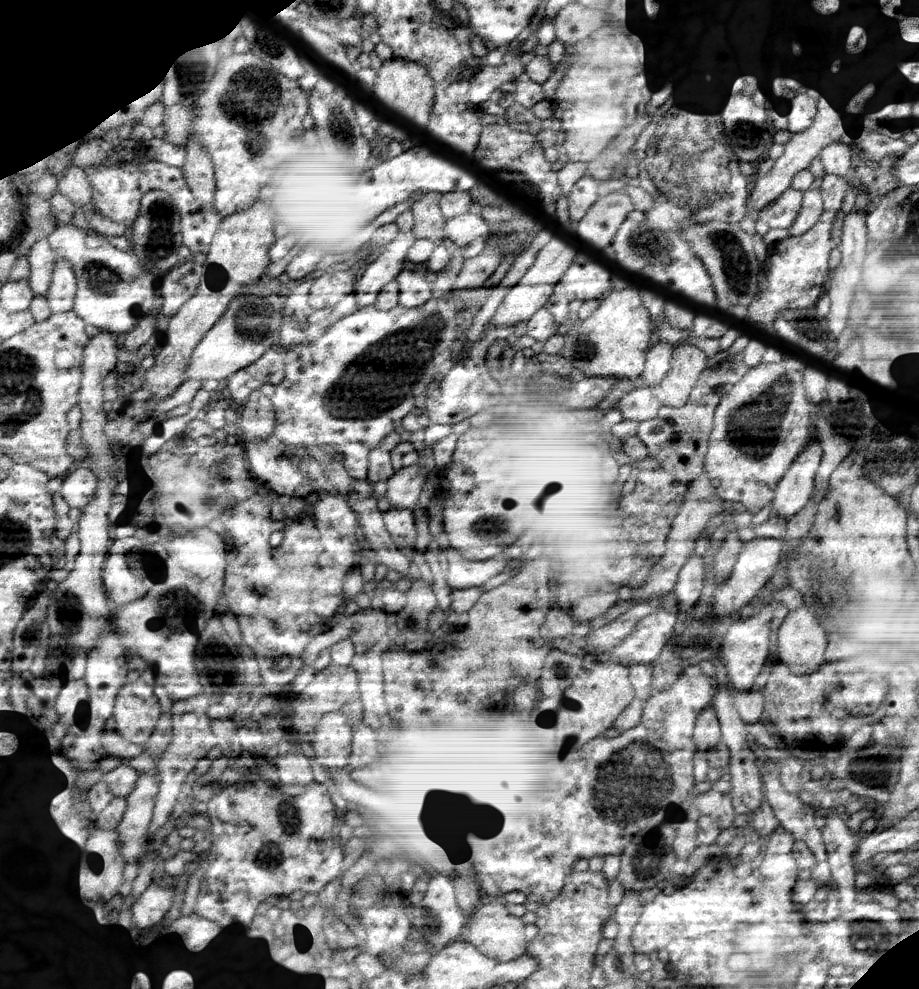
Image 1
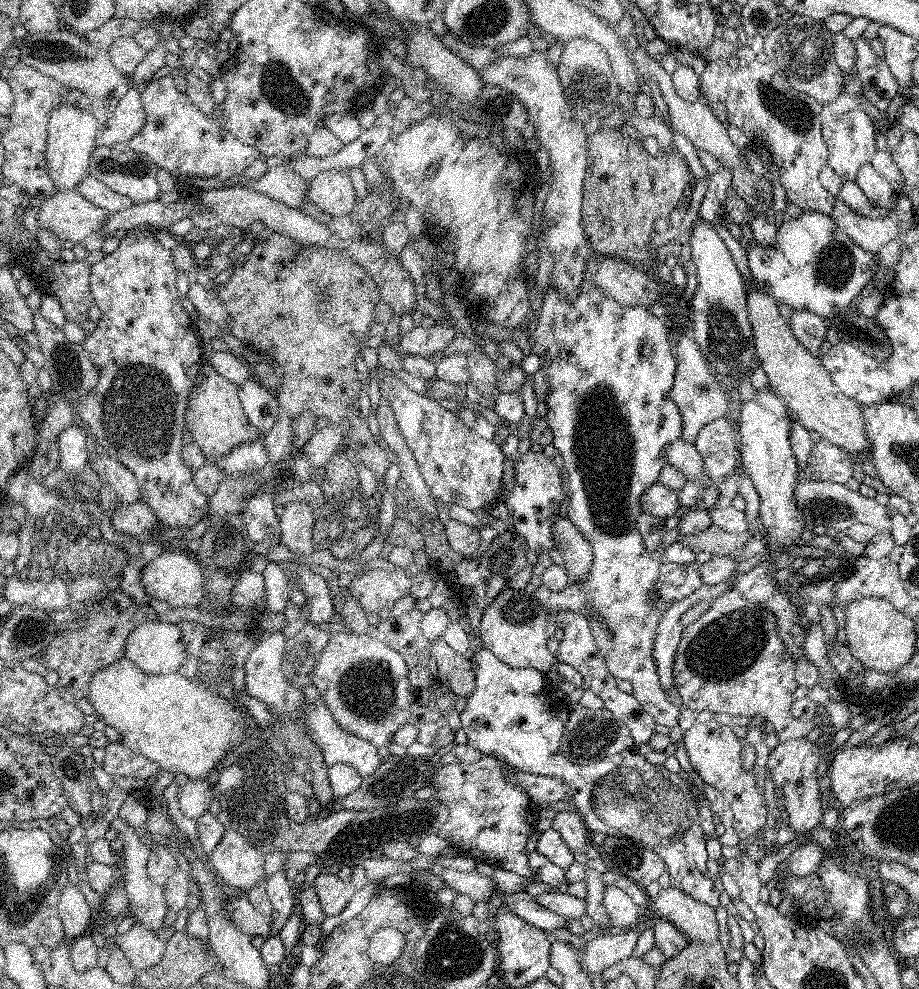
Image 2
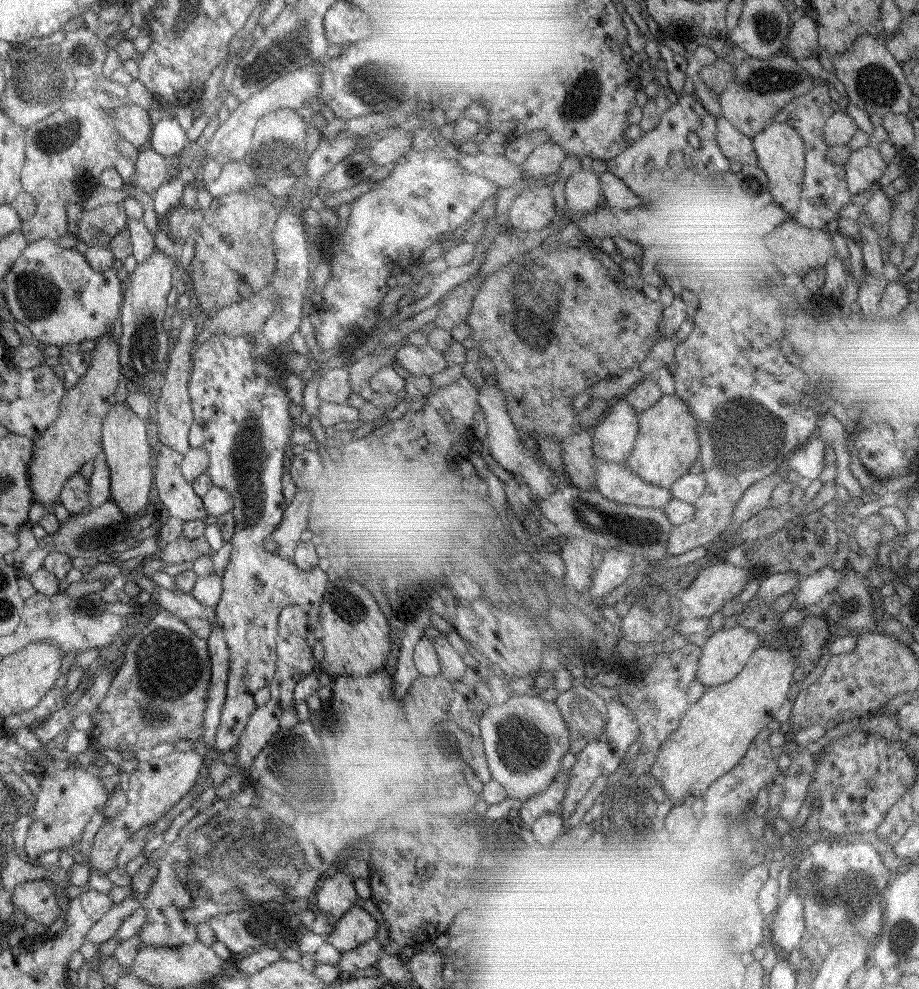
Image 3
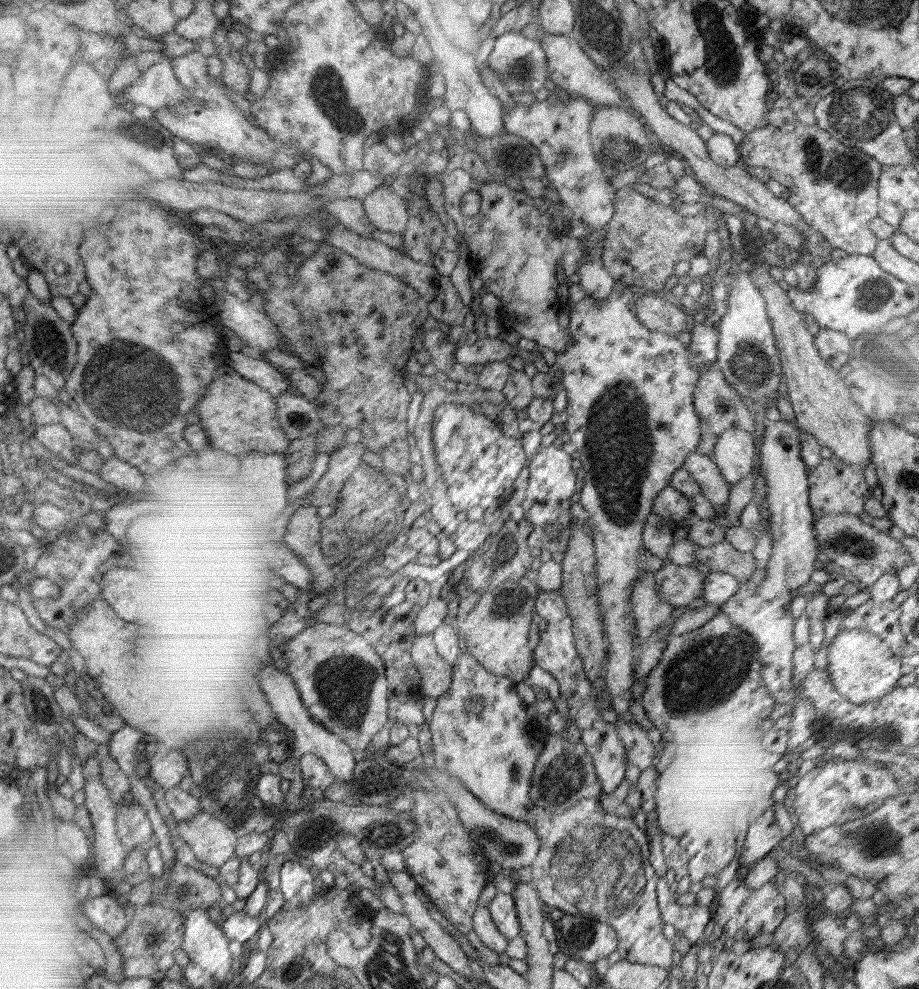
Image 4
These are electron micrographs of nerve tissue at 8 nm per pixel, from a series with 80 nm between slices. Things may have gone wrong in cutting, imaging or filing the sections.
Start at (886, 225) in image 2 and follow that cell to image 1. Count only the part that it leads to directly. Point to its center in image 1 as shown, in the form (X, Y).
(60, 297)

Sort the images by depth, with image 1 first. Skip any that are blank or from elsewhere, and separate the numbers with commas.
1, 4, 2, 3

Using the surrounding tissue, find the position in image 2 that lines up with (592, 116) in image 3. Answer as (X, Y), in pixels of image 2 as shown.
(276, 105)

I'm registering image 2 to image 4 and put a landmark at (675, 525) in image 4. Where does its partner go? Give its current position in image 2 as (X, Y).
(667, 524)

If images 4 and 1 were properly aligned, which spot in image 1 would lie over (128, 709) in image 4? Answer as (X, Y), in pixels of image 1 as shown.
(898, 577)

